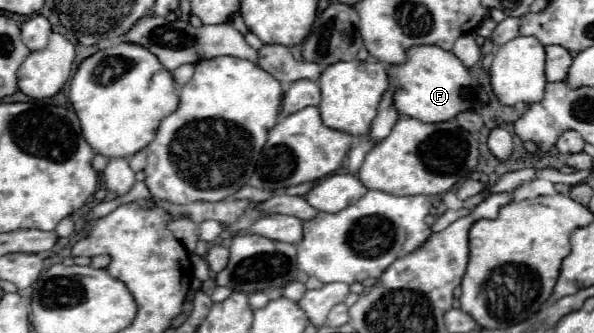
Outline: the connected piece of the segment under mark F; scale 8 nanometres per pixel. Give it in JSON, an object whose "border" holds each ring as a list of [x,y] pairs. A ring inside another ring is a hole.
{"border":[[[439,46],[409,48],[407,60],[391,68],[391,84],[395,86],[393,104],[397,112],[421,122],[445,122],[455,118],[457,112],[473,108],[475,102],[487,102],[487,94],[481,90],[477,78],[453,52],[447,52]]]}

